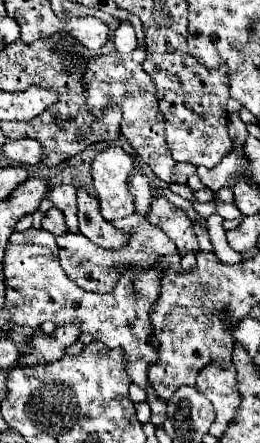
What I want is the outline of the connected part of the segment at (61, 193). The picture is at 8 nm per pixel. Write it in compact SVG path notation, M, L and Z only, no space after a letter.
M51 184L49 196L47 196L55 208L59 208L65 214L65 222L69 230L77 230L77 196L75 186L71 184Z

